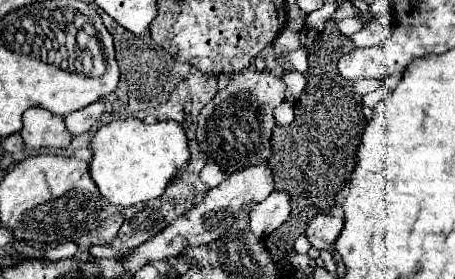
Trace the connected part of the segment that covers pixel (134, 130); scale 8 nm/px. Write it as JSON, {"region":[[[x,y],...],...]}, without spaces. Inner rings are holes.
{"region":[[[139,119],[113,121],[93,135],[89,147],[93,153],[89,163],[91,179],[109,205],[121,207],[159,197],[173,175],[189,161],[185,131],[173,121],[157,121],[153,125],[145,125]]]}

